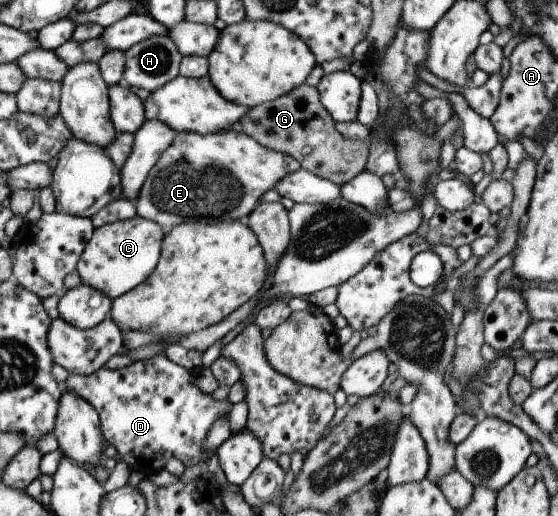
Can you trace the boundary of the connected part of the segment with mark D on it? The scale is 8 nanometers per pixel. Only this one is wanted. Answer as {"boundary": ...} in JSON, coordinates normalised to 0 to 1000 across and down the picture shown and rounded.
{"boundary":[[[294,686],[238,700],[213,715],[181,711],[156,729],[122,727],[109,752],[149,771],[174,797],[183,849],[192,853],[197,872],[215,878],[231,911],[253,915],[260,928],[292,911],[303,888],[317,888],[332,905],[358,901],[373,833],[398,804],[407,804],[416,785],[405,773],[385,775],[375,762],[364,762],[346,746],[339,719],[303,700]]]}

